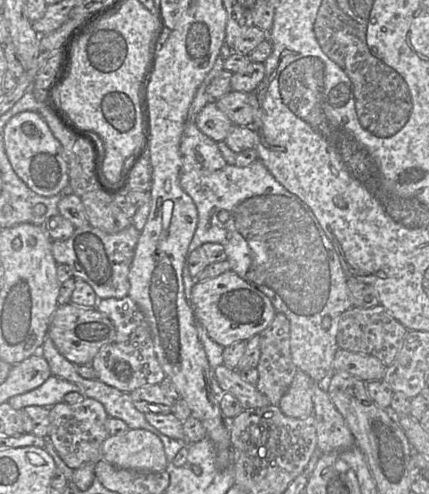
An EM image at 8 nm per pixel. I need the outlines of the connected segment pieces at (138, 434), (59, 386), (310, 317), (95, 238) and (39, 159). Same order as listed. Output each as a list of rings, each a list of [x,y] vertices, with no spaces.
[[[141,429],[108,435],[101,447],[100,460],[135,472],[164,472],[170,465],[159,437]]]
[[[51,376],[38,388],[13,396],[7,403],[14,409],[23,409],[27,406],[51,408],[53,405],[63,402],[65,395],[70,392],[81,393],[77,385],[60,377]]]
[[[224,43],[212,69],[195,93],[181,137],[179,184],[191,196],[198,211],[197,228],[189,246],[189,253],[209,242],[224,247],[231,269],[263,292],[271,300],[276,312],[281,312],[288,319],[290,353],[297,369],[309,375],[326,391],[327,376],[334,370],[333,360],[339,349],[336,341],[337,320],[343,312],[354,307],[347,287],[347,275],[334,246],[310,208],[282,186],[261,160],[258,159],[246,167],[228,164],[217,143],[202,133],[196,125],[196,116],[211,100],[207,87],[223,70],[225,59],[232,53],[232,49]]]
[[[90,224],[76,228],[72,236],[64,241],[52,242],[52,254],[58,264],[68,265],[74,278],[88,283],[99,299],[128,296],[129,271],[134,258],[140,231],[131,224],[117,233],[106,233]]]
[[[38,111],[14,115],[3,131],[4,147],[15,173],[35,193],[51,197],[69,186],[68,166],[60,142]]]

